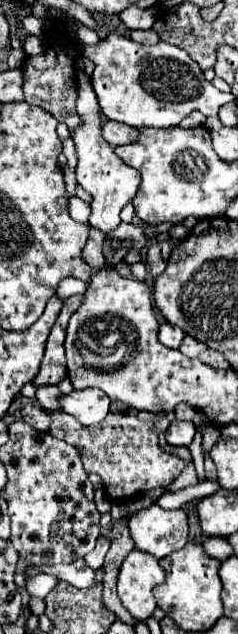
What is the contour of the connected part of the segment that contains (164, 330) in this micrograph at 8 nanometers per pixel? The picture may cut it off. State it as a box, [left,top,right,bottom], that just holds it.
[160,322,184,348]

